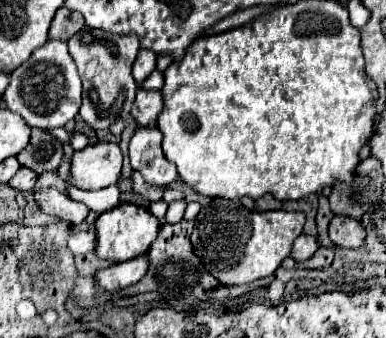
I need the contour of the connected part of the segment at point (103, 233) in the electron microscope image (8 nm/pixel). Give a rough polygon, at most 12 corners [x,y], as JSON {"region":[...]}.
{"region":[[118,204],[96,220],[96,252],[112,262],[148,252],[160,222]]}

